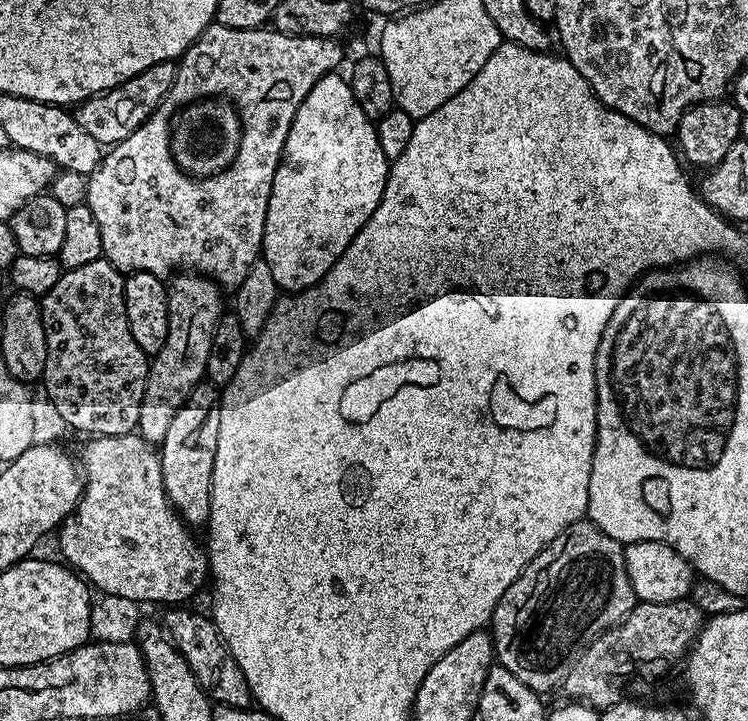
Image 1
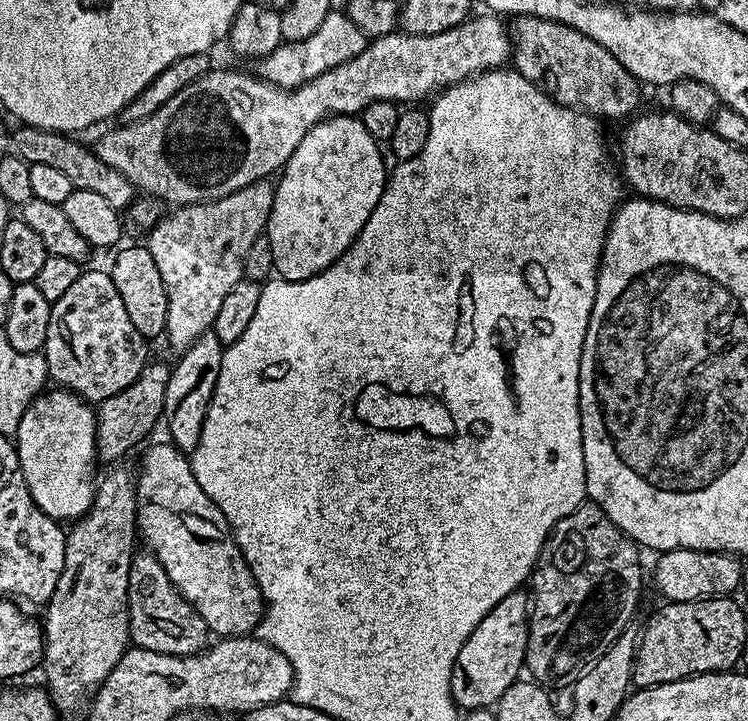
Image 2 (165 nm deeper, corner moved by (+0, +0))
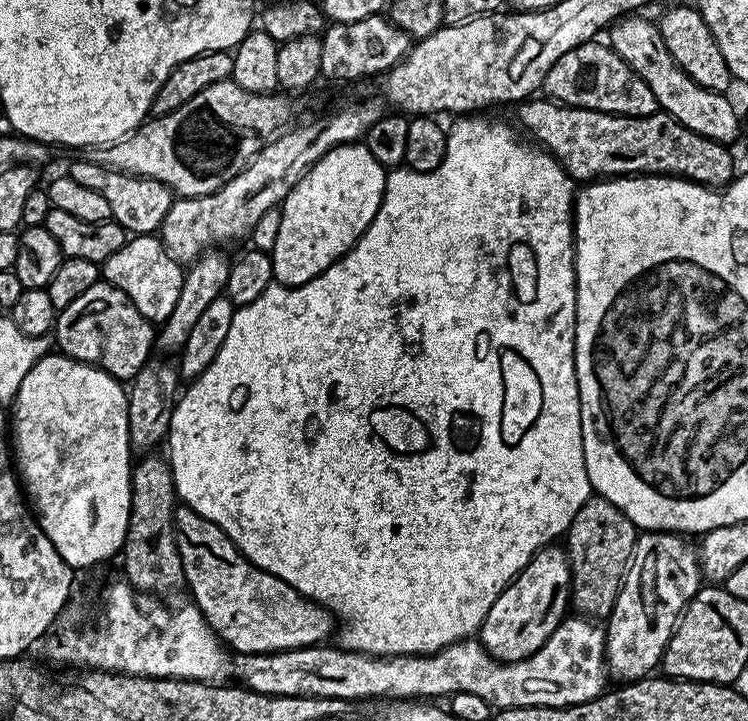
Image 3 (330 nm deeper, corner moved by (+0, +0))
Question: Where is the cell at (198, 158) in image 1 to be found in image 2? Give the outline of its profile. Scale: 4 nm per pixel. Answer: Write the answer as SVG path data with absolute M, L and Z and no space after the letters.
M496 14L473 15L457 28L442 34L415 36L409 32L395 30L376 39L369 39L366 50L334 70L318 74L310 82L297 88L279 88L269 80L262 80L248 72L216 72L210 70L190 86L178 90L166 106L162 106L150 118L132 123L121 123L121 128L112 128L94 143L94 151L106 166L114 166L141 193L155 198L168 206L202 204L210 200L221 200L252 184L256 180L271 177L271 172L279 173L284 163L298 150L298 142L310 134L318 122L330 116L356 116L370 102L394 100L401 106L413 102L424 102L433 94L448 88L451 84L461 84L469 76L479 72L489 72L491 68L502 68L513 55L509 29Z

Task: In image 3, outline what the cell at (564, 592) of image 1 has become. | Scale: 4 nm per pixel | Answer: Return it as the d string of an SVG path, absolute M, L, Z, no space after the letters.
M595 494L578 510L576 520L568 527L566 533L566 551L568 565L572 571L571 607L585 618L606 618L612 612L614 602L620 593L620 583L632 560L632 552L636 549L638 530L614 506L614 502L606 502L606 498Z

